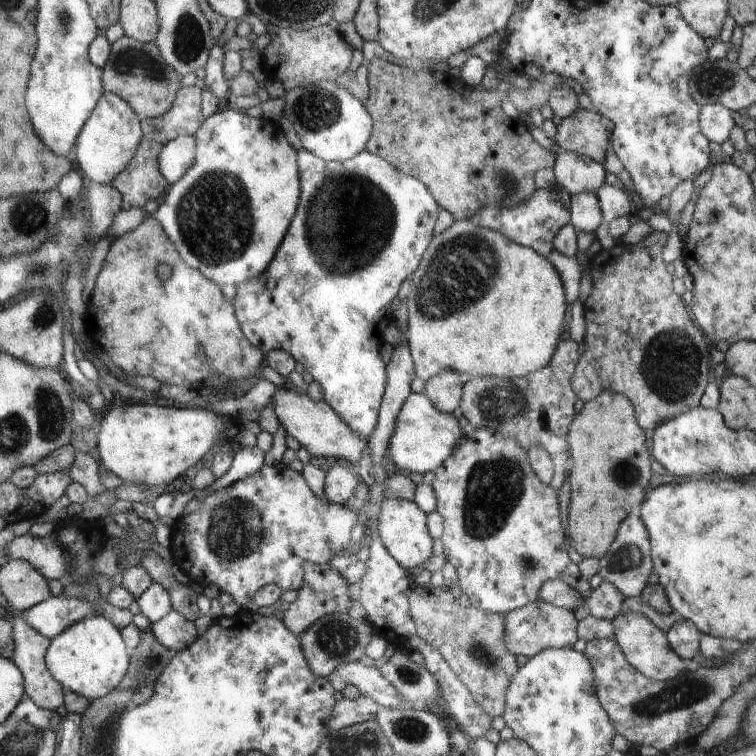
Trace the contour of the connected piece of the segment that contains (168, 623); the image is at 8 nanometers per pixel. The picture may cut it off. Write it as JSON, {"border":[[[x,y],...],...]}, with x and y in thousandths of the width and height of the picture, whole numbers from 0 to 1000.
{"border":[[[229,806],[217,817],[201,824],[200,833],[208,849],[231,862],[254,854],[262,844],[257,823],[246,820],[239,811]]]}

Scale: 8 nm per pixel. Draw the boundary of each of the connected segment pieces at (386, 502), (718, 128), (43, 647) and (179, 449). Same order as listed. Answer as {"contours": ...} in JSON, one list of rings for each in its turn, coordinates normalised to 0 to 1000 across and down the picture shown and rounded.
{"contours":[[[[508,659],[500,677],[500,706],[511,728],[526,742],[526,746],[542,757],[548,751],[557,751],[571,735],[571,712],[569,700],[563,698],[563,679],[546,661],[526,659]]],[[[951,136],[930,139],[926,143],[925,159],[929,179],[952,192],[964,185],[972,165],[967,147]]],[[[13,804],[13,815],[17,816],[15,820],[17,823],[17,847],[20,851],[16,873],[30,890],[34,918],[52,937],[63,937],[63,940],[75,940],[79,934],[85,933],[89,913],[83,910],[83,906],[78,901],[74,901],[67,894],[67,889],[62,884],[61,864],[62,858],[67,856],[67,847],[37,828],[28,817],[28,812],[19,804]]],[[[259,534],[251,537],[156,537],[146,540],[140,548],[131,550],[132,573],[128,574],[128,594],[126,602],[135,619],[153,627],[161,636],[184,642],[185,644],[217,644],[243,627],[251,616],[257,616],[267,603],[280,593],[286,579],[294,571],[294,563],[302,558],[299,550],[291,550],[278,542],[263,540]]]]}

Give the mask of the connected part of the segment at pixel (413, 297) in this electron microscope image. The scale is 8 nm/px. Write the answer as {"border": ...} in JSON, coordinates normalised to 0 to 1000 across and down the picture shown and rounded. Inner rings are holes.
{"border":[[[624,291],[601,292],[593,304],[571,317],[556,360],[545,365],[540,423],[534,418],[533,427],[540,433],[534,447],[549,481],[550,499],[563,505],[582,492],[608,492],[620,499],[622,495],[653,495],[685,500],[722,485],[734,471],[749,421],[747,378],[734,351],[708,329],[683,323],[663,307],[635,302]]]}

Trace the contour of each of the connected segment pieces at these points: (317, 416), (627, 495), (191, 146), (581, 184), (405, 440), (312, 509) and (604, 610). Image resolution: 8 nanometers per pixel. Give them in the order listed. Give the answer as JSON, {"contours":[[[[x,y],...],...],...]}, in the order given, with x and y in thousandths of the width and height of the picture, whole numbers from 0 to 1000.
{"contours":[[[[370,511],[362,519],[361,541],[381,577],[390,579],[413,604],[444,606],[455,615],[471,614],[480,606],[484,585],[431,530],[413,532],[406,521],[397,522],[386,513]]],[[[799,519],[788,529],[772,533],[751,575],[755,587],[757,627],[751,635],[755,659],[751,677],[751,712],[770,738],[791,738],[803,733],[817,704],[820,690],[833,675],[854,659],[860,638],[860,601],[854,577],[841,561],[840,540],[829,524]]],[[[246,179],[234,180],[214,194],[209,220],[225,246],[235,242],[257,220],[261,194],[258,183]]],[[[755,200],[735,204],[731,224],[735,245],[743,246],[755,259],[770,254],[788,254],[800,243],[802,225],[778,206]]],[[[544,519],[524,553],[519,579],[513,585],[513,601],[524,618],[540,624],[577,624],[607,590],[612,579],[606,556],[598,546],[577,540],[563,520]]],[[[370,610],[360,616],[349,615],[333,630],[278,653],[262,675],[241,681],[226,698],[225,728],[229,743],[254,770],[269,776],[283,772],[323,804],[337,794],[344,778],[354,772],[366,772],[373,780],[396,780],[405,759],[399,743],[410,741],[415,746],[439,746],[442,735],[447,735],[447,725],[451,733],[463,725],[463,701],[471,688],[474,683],[466,673],[423,661],[410,651],[399,627],[378,619]]],[[[798,767],[796,772],[784,779],[775,795],[780,813],[794,820],[812,820],[820,811],[827,788],[820,786],[807,770]]]]}

